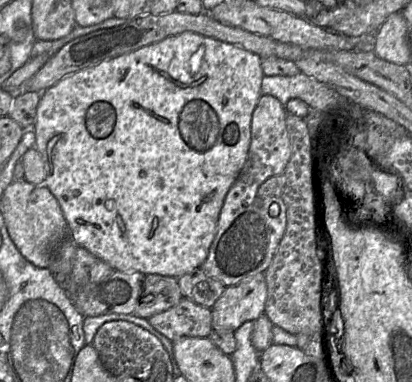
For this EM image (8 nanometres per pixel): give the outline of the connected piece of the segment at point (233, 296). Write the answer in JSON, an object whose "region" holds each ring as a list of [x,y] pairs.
{"region":[[[264,273],[226,287],[211,308],[212,329],[217,332],[234,332],[245,322],[256,321],[264,313],[266,298]]]}

